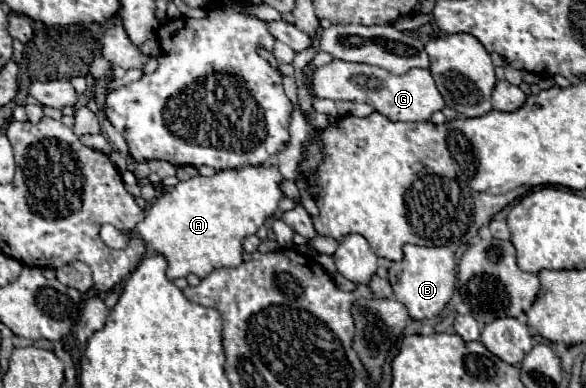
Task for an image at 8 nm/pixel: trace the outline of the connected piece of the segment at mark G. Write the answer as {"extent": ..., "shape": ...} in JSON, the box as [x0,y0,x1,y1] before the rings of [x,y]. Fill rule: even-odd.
{"extent":[314,60,444,122],"shape":[[[332,60],[330,64],[314,70],[314,94],[318,98],[330,98],[330,100],[366,102],[374,106],[376,112],[388,116],[390,120],[404,120],[404,122],[424,122],[434,112],[444,108],[444,100],[430,72],[422,68],[412,68],[402,76],[394,76],[378,66]]]}

